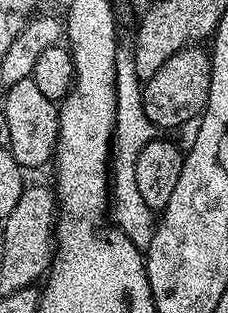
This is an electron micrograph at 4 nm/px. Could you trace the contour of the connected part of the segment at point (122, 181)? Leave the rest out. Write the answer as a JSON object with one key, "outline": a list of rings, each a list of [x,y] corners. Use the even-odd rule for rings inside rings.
{"outline":[[[120,37],[116,43],[114,54],[115,95],[117,96],[117,112],[115,113],[115,130],[112,138],[111,161],[111,206],[117,214],[115,220],[118,229],[139,250],[146,251],[155,233],[157,214],[142,199],[137,185],[137,158],[145,145],[156,141],[159,128],[145,114],[143,89],[137,76],[134,41]]]}

